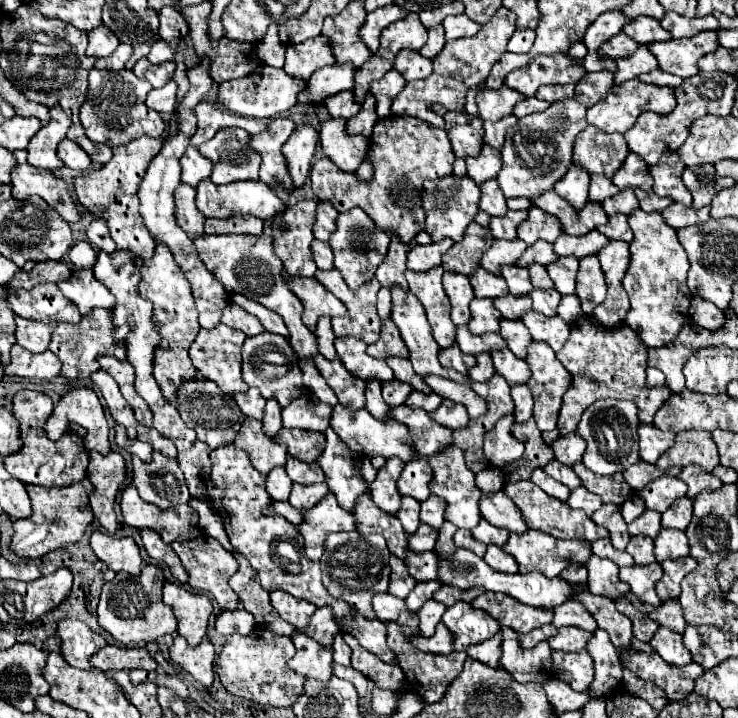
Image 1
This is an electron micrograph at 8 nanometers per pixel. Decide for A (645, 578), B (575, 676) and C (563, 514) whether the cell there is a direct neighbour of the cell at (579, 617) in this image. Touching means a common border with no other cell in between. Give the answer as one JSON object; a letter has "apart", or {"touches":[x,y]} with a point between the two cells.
{"A":"apart","B":"apart","C":"apart"}

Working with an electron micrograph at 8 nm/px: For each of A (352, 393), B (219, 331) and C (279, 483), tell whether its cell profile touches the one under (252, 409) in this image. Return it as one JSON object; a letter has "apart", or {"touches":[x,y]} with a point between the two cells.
{"A":"apart","B":{"touches":[241,391]},"C":"apart"}

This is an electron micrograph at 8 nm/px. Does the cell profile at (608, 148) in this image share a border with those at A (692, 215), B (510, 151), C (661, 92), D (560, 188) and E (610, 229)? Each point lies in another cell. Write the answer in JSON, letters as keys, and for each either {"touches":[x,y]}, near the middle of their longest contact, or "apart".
{"A":"apart","B":{"touches":[574,144]},"C":{"touches":[603,130]},"D":{"touches":[582,169]},"E":"apart"}

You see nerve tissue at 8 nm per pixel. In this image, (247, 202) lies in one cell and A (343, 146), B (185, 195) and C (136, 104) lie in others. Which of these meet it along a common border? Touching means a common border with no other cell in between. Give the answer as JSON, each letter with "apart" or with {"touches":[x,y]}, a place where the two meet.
{"A":"apart","B":{"touches":[196,205]},"C":"apart"}

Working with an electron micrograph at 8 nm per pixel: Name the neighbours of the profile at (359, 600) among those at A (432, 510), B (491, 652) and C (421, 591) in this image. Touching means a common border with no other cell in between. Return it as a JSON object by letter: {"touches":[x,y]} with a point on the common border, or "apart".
{"A":"apart","B":"apart","C":"apart"}

